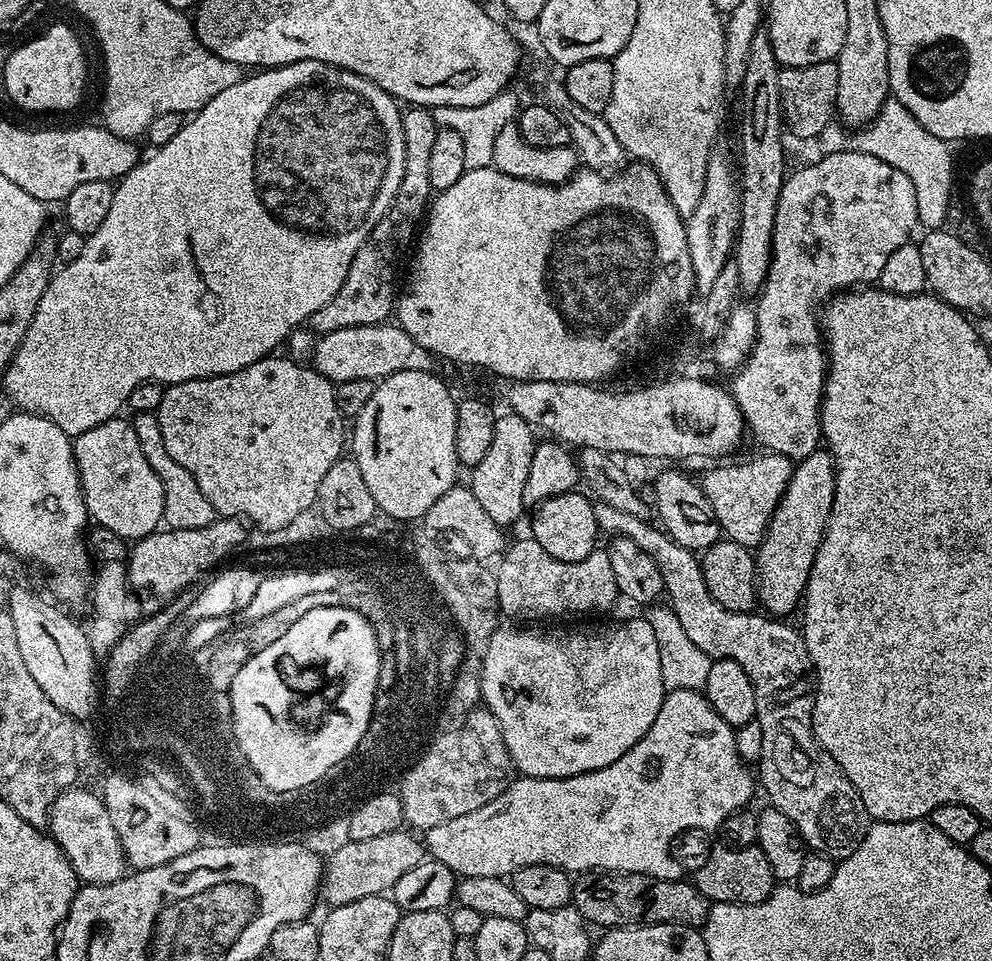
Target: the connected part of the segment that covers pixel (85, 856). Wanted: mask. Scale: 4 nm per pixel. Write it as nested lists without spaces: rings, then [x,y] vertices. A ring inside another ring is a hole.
[[[81,786],[67,789],[48,813],[50,835],[66,854],[70,866],[74,866],[77,877],[84,884],[109,884],[118,882],[126,875],[126,861],[118,830],[110,822],[110,810],[106,810],[103,799]]]

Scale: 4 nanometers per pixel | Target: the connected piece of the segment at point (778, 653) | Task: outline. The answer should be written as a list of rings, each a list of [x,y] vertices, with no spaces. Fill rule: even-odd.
[[[597,503],[596,521],[600,527],[600,532],[606,534],[616,533],[626,538],[630,538],[642,550],[646,550],[646,554],[650,554],[650,558],[654,558],[654,566],[658,566],[658,574],[662,574],[662,582],[664,583],[664,596],[667,603],[670,605],[672,612],[678,618],[679,624],[682,625],[682,630],[686,630],[686,638],[690,638],[690,642],[694,642],[694,646],[698,646],[698,650],[705,652],[707,656],[713,660],[733,660],[738,662],[738,666],[742,666],[742,670],[746,670],[746,678],[750,678],[750,682],[754,686],[754,698],[756,699],[756,721],[758,726],[762,726],[762,754],[758,761],[758,769],[760,768],[760,776],[758,772],[758,780],[764,783],[764,792],[768,795],[767,803],[779,810],[782,814],[786,814],[786,818],[790,818],[790,822],[794,822],[794,826],[798,830],[798,834],[804,840],[805,845],[809,849],[812,848],[816,852],[821,852],[824,856],[829,856],[832,862],[845,860],[850,854],[854,854],[854,850],[858,846],[858,842],[862,842],[865,832],[868,831],[870,823],[869,817],[866,815],[862,806],[862,798],[858,794],[858,790],[854,790],[854,786],[850,782],[850,778],[846,778],[846,774],[842,774],[842,770],[838,766],[838,762],[834,762],[834,758],[830,758],[830,754],[826,754],[826,750],[821,744],[816,741],[816,736],[812,732],[812,707],[816,701],[816,681],[814,679],[814,669],[812,667],[812,659],[804,645],[803,635],[799,631],[796,632],[780,618],[771,618],[766,614],[759,614],[755,611],[750,612],[731,612],[726,610],[726,606],[722,606],[718,602],[714,602],[714,598],[706,590],[706,582],[702,578],[702,570],[700,569],[700,561],[697,553],[691,548],[683,548],[678,546],[678,542],[674,542],[668,537],[668,533],[661,530],[655,523],[648,523],[645,519],[630,514],[622,514],[622,510],[614,510],[614,506],[606,506],[605,504]]]

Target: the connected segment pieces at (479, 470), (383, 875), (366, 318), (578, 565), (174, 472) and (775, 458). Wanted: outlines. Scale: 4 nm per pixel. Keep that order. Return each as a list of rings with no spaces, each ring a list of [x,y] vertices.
[[[497,415],[490,451],[486,453],[486,458],[482,458],[482,462],[478,462],[476,468],[471,469],[470,491],[474,494],[474,498],[478,498],[482,510],[490,514],[495,524],[501,526],[512,524],[526,511],[522,490],[526,490],[526,474],[530,474],[532,455],[538,443],[537,437],[534,438],[532,435],[534,435],[532,425],[524,421],[521,416]]]
[[[397,830],[390,834],[381,834],[378,838],[366,838],[365,840],[348,840],[337,847],[334,858],[327,862],[322,871],[322,900],[328,903],[329,909],[342,906],[351,900],[366,898],[367,896],[382,896],[391,893],[394,882],[406,874],[406,870],[418,866],[421,860],[425,859],[426,848],[411,836],[411,831]]]
[[[408,106],[402,112],[402,130],[406,142],[406,166],[402,174],[402,182],[398,186],[398,194],[392,200],[387,214],[377,222],[370,238],[365,240],[358,254],[354,254],[354,262],[350,262],[346,282],[342,282],[338,294],[334,294],[334,298],[330,298],[330,302],[326,302],[326,306],[322,306],[322,310],[318,310],[312,316],[310,327],[316,331],[316,334],[346,330],[348,327],[383,324],[393,315],[398,303],[396,267],[399,266],[400,255],[407,250],[412,235],[414,235],[413,240],[417,235],[425,219],[430,197],[433,195],[429,163],[438,125],[429,109]]]
[[[531,538],[516,540],[503,549],[498,563],[495,565],[496,573],[496,603],[499,611],[508,616],[517,616],[520,622],[540,622],[548,620],[551,616],[584,616],[587,612],[604,612],[615,600],[618,600],[614,570],[610,567],[610,558],[607,551],[597,550],[591,552],[582,562],[558,562],[550,558],[542,546]]]
[[[138,412],[131,417],[130,422],[134,426],[134,434],[138,434],[138,443],[142,445],[142,454],[146,454],[146,462],[150,462],[154,474],[158,474],[158,482],[162,482],[163,523],[174,530],[202,530],[202,526],[210,526],[213,520],[217,519],[218,513],[214,510],[214,506],[210,506],[206,494],[202,494],[202,490],[198,490],[198,482],[194,482],[194,474],[190,474],[190,470],[178,466],[178,462],[174,462],[174,458],[170,458],[170,450],[166,450],[166,442],[162,442],[162,430],[158,426],[155,415],[150,412]]]
[[[769,452],[745,464],[728,463],[732,462],[724,462],[721,468],[710,469],[704,481],[701,479],[698,485],[714,510],[714,518],[720,524],[721,533],[727,539],[752,550],[759,545],[764,531],[768,529],[770,518],[792,477],[794,461],[777,452]]]

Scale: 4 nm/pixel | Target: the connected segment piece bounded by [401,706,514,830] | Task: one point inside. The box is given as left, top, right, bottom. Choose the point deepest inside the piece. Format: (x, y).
(471, 767)

